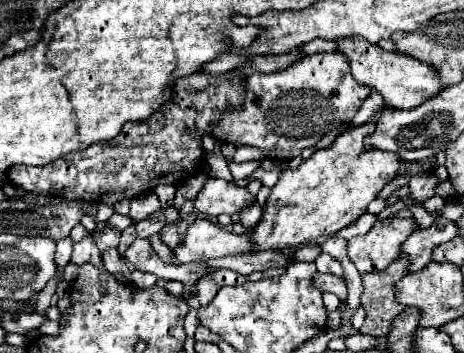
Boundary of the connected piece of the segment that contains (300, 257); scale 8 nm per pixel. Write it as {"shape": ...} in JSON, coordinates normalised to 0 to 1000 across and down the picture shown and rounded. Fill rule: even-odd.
{"shape":[[[683,694],[655,700],[634,717],[634,742],[677,742],[692,714],[692,703]]]}

